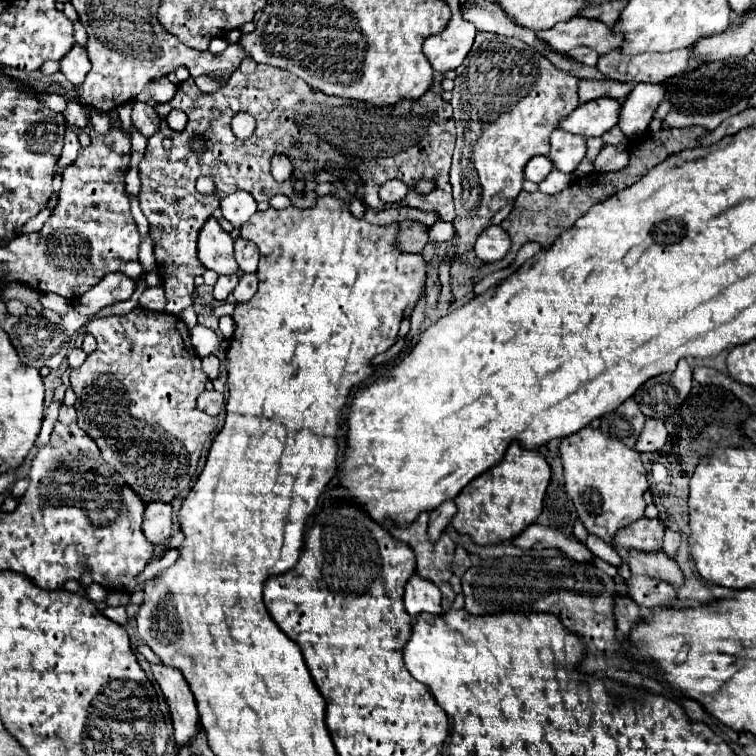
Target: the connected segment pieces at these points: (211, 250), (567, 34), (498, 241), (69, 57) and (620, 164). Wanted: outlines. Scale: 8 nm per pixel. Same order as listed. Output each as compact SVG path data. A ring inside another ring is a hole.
M215 218L207 220L199 234L199 260L217 274L235 274L239 270L233 256L233 238Z
M575 16L567 22L559 22L553 28L535 32L535 36L543 40L543 44L547 44L549 50L561 54L577 46L587 46L603 56L611 50L617 50L623 44L623 36L613 34L607 24L603 24L601 20L587 20L581 16Z
M491 226L491 228L483 230L475 242L475 254L485 264L503 260L507 256L509 248L511 248L511 238L507 236L507 232L501 226Z
M75 44L59 62L61 64L61 72L63 76L71 82L71 84L81 84L87 76L87 72L91 70L91 62L87 58L87 50L79 44Z
M605 146L601 150L601 154L595 158L593 165L596 172L609 172L625 168L627 162L629 162L627 148L623 148L623 146Z

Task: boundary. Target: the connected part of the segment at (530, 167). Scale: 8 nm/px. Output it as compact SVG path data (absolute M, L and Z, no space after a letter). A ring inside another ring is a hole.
M535 156L525 166L525 178L531 182L541 182L547 178L547 174L553 170L553 162L547 156Z

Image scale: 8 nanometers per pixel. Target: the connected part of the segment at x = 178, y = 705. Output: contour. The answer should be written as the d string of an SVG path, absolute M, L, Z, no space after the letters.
M153 664L151 672L167 700L177 748L187 746L191 740L195 740L195 734L199 732L199 714L189 684L185 682L183 674L179 670L173 670L171 666Z

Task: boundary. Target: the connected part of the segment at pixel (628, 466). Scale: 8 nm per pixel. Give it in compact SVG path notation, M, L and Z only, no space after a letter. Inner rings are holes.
M587 426L561 440L559 456L563 462L565 490L589 534L611 544L617 530L643 518L643 510L647 506L643 492L649 488L649 482L637 450L627 448L623 442Z

